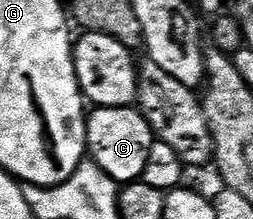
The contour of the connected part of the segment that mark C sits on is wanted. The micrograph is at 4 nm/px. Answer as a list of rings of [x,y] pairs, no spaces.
[[[136,106],[99,107],[90,110],[85,125],[85,145],[92,162],[107,173],[113,182],[126,185],[138,182],[151,154],[151,145],[155,136],[151,125],[146,121]]]

